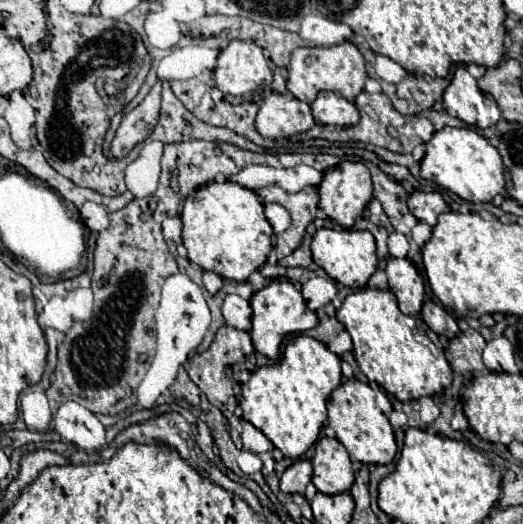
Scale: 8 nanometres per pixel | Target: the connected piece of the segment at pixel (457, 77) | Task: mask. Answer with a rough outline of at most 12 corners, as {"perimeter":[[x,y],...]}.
{"perimeter":[[459,67],[443,107],[467,125],[487,129],[501,111]]}

